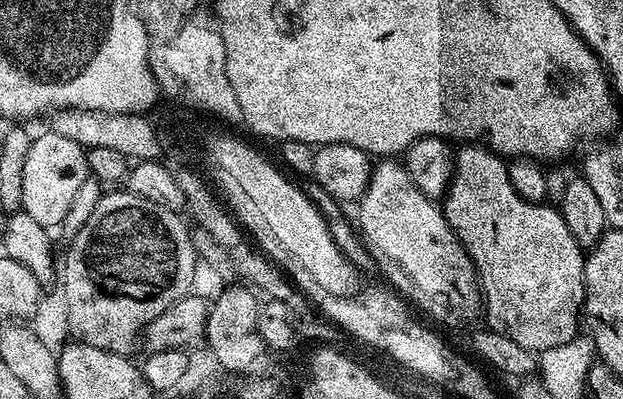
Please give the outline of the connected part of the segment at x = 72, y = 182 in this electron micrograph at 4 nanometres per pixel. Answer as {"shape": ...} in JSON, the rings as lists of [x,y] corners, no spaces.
{"shape":[[[51,129],[45,135],[37,134],[30,145],[30,153],[26,153],[26,169],[22,169],[22,209],[38,225],[45,229],[59,228],[64,222],[66,213],[70,213],[70,205],[74,201],[74,193],[78,193],[78,185],[90,177],[85,148],[79,147],[70,137],[62,137]]]}

